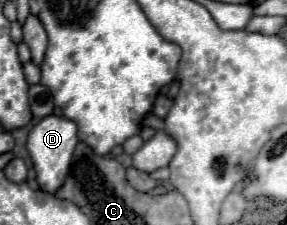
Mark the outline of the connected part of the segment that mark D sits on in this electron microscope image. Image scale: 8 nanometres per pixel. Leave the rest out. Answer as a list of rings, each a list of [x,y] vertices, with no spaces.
[[[54,114],[42,118],[28,134],[28,152],[30,158],[34,162],[36,168],[36,180],[40,184],[40,188],[48,194],[56,194],[58,188],[64,184],[68,168],[70,168],[70,160],[74,154],[74,148],[78,144],[78,136],[76,136],[76,124],[72,124],[72,120],[66,118],[54,118]]]

